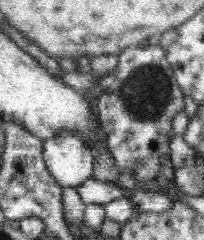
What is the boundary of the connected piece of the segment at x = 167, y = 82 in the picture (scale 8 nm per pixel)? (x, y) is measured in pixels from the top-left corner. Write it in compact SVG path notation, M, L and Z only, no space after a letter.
M160 45L125 48L118 55L118 67L99 80L89 73L78 71L62 72L61 75L57 73L55 78L82 92L96 91L97 119L106 136L106 149L110 151L115 167L121 174L132 171L136 175L136 183L160 178L159 157L169 156L171 151L169 139L173 134L173 117L185 109L184 93L176 83L166 51Z

